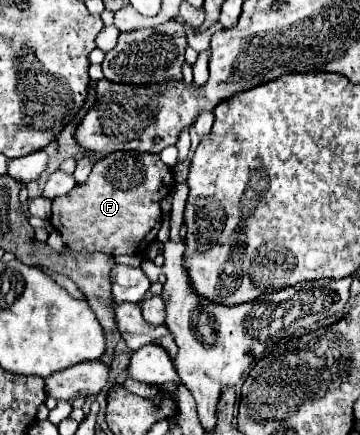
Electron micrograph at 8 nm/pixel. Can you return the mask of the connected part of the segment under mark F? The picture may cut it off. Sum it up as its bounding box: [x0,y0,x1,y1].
[50,151,174,255]

